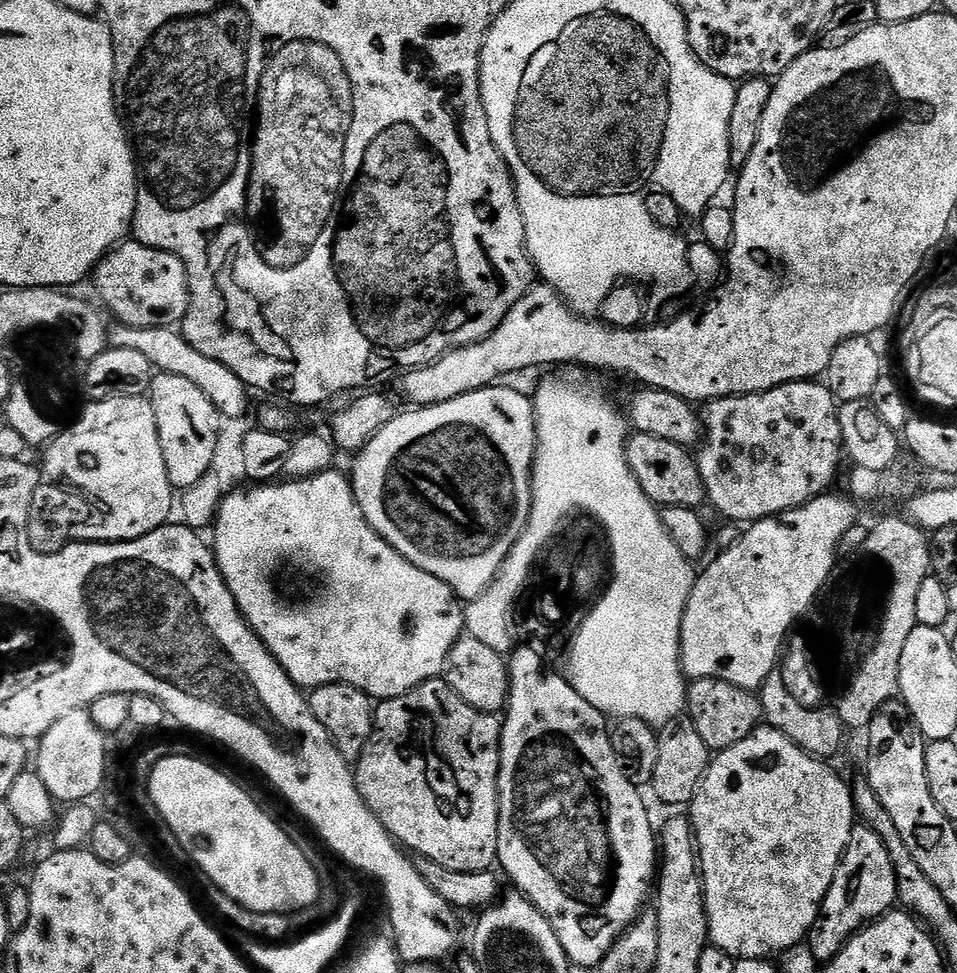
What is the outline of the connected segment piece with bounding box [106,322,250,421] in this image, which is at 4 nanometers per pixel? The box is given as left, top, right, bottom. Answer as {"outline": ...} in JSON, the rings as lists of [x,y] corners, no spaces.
{"outline":[[[119,322],[113,323],[113,325],[113,328],[109,327],[106,332],[111,347],[138,350],[138,354],[146,357],[157,373],[165,372],[171,376],[186,378],[186,382],[198,386],[198,390],[202,390],[202,394],[206,394],[206,398],[210,398],[210,402],[214,402],[214,406],[220,411],[220,415],[225,421],[240,420],[247,414],[250,392],[238,378],[238,374],[234,374],[234,370],[222,366],[222,362],[218,362],[213,356],[208,355],[187,335],[184,337],[182,333],[176,332],[180,330],[175,327],[135,328]]]}

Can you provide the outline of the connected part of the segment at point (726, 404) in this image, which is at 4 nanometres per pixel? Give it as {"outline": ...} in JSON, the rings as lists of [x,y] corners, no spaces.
{"outline":[[[795,380],[777,388],[771,388],[765,392],[755,392],[754,394],[746,394],[745,396],[727,396],[721,400],[707,401],[702,408],[702,439],[698,445],[698,451],[695,453],[696,465],[702,474],[704,495],[707,503],[709,505],[712,503],[726,519],[737,520],[740,526],[747,526],[756,523],[758,520],[778,516],[782,512],[790,511],[791,508],[800,508],[806,502],[825,495],[831,489],[828,487],[835,482],[836,471],[840,468],[843,442],[838,401],[832,397],[832,391],[823,382]]]}

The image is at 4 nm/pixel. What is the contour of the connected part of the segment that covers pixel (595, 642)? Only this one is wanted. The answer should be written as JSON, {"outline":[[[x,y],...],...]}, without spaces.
{"outline":[[[583,371],[569,372],[572,372],[569,376],[560,376],[557,380],[542,381],[540,389],[534,395],[536,456],[532,459],[533,508],[528,515],[526,528],[522,530],[518,542],[514,542],[492,585],[464,608],[464,626],[467,635],[478,638],[478,642],[490,646],[490,650],[508,654],[502,614],[508,600],[514,599],[518,594],[518,582],[523,577],[529,577],[528,568],[532,564],[532,556],[536,556],[542,543],[540,536],[532,536],[532,532],[541,531],[540,508],[552,506],[549,517],[558,524],[565,524],[565,521],[585,509],[596,512],[596,516],[608,524],[612,531],[612,544],[616,544],[616,584],[612,584],[608,600],[596,608],[592,620],[584,624],[580,640],[576,640],[576,646],[570,649],[572,661],[568,664],[566,679],[605,718],[638,718],[653,726],[663,726],[675,716],[681,715],[686,708],[686,677],[680,670],[680,627],[684,607],[692,593],[693,565],[682,554],[682,550],[674,546],[666,526],[660,521],[657,505],[646,498],[642,486],[638,486],[632,476],[624,453],[624,445],[628,443],[630,435],[625,413],[621,409],[619,412],[598,389],[588,385],[584,381]]]}

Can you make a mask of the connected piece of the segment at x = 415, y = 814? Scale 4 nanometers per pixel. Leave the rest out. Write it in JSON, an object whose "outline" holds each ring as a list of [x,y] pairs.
{"outline":[[[442,678],[428,680],[419,688],[410,690],[398,698],[385,700],[375,705],[372,736],[366,742],[359,760],[355,761],[354,775],[366,806],[379,818],[382,826],[392,835],[397,844],[403,846],[409,853],[417,852],[415,854],[417,857],[434,862],[438,866],[446,866],[446,870],[486,872],[497,863],[498,790],[496,789],[496,776],[500,773],[500,725],[501,721],[495,715],[479,712],[474,710],[474,706],[462,702],[462,698],[458,698],[458,694],[454,694],[454,690],[449,688]]]}

